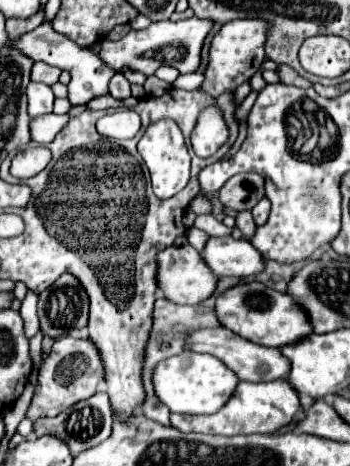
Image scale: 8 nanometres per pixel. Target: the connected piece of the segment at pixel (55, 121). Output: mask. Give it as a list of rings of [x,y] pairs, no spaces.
[[[42,115],[40,119],[32,119],[32,141],[46,145],[54,139],[54,135],[68,123],[68,115]]]

